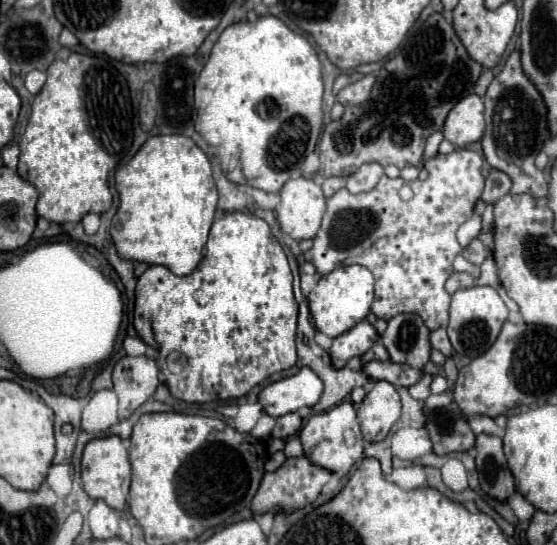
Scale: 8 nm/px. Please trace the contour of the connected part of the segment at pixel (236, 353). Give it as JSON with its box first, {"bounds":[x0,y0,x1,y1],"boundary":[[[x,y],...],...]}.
{"bounds":[134,211,298,403],"boundary":[[[240,211],[214,221],[204,257],[194,273],[178,277],[162,265],[150,265],[136,285],[134,329],[146,345],[156,341],[158,365],[170,393],[188,403],[236,399],[272,373],[290,369],[298,359],[296,317],[298,303],[292,295],[292,271],[282,245],[264,219]]]}

